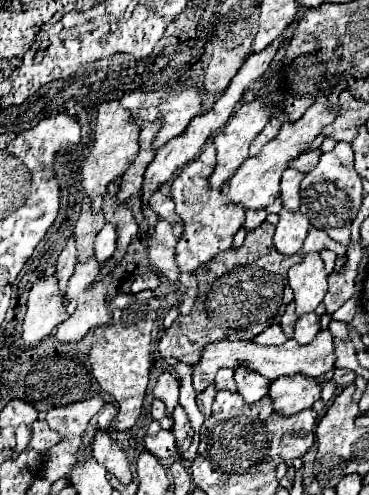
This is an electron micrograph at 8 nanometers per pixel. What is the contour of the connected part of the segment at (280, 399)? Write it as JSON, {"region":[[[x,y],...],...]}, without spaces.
{"region":[[[304,374],[280,376],[270,384],[270,396],[274,400],[274,410],[284,416],[298,414],[320,400],[322,382],[320,378],[304,378]]]}

